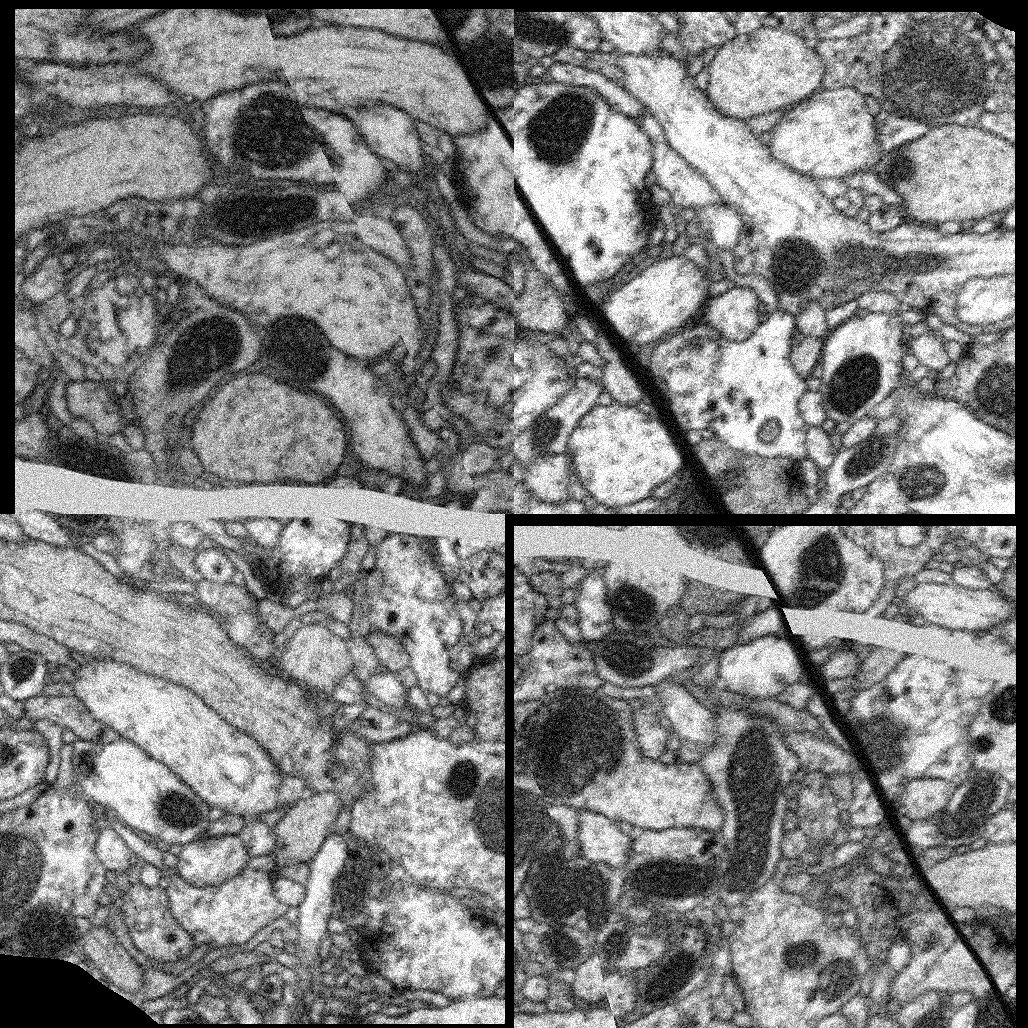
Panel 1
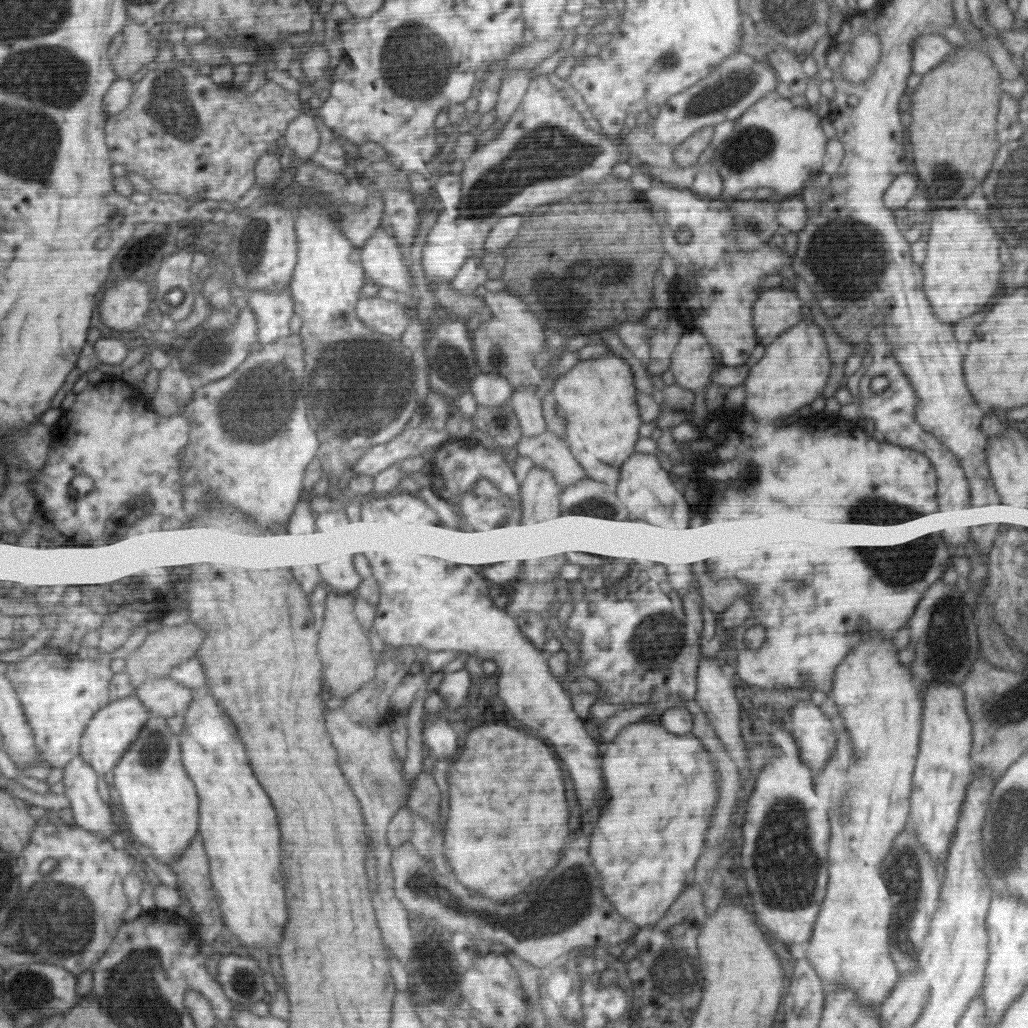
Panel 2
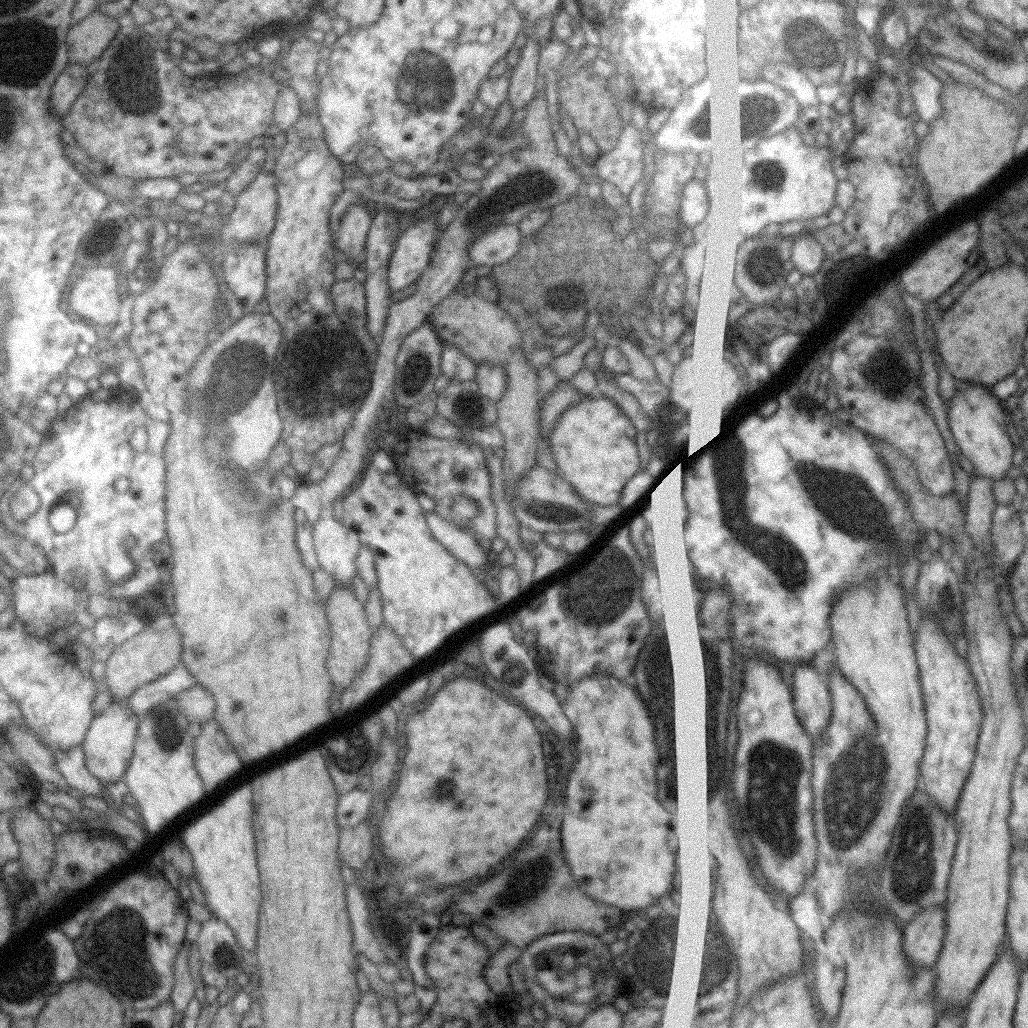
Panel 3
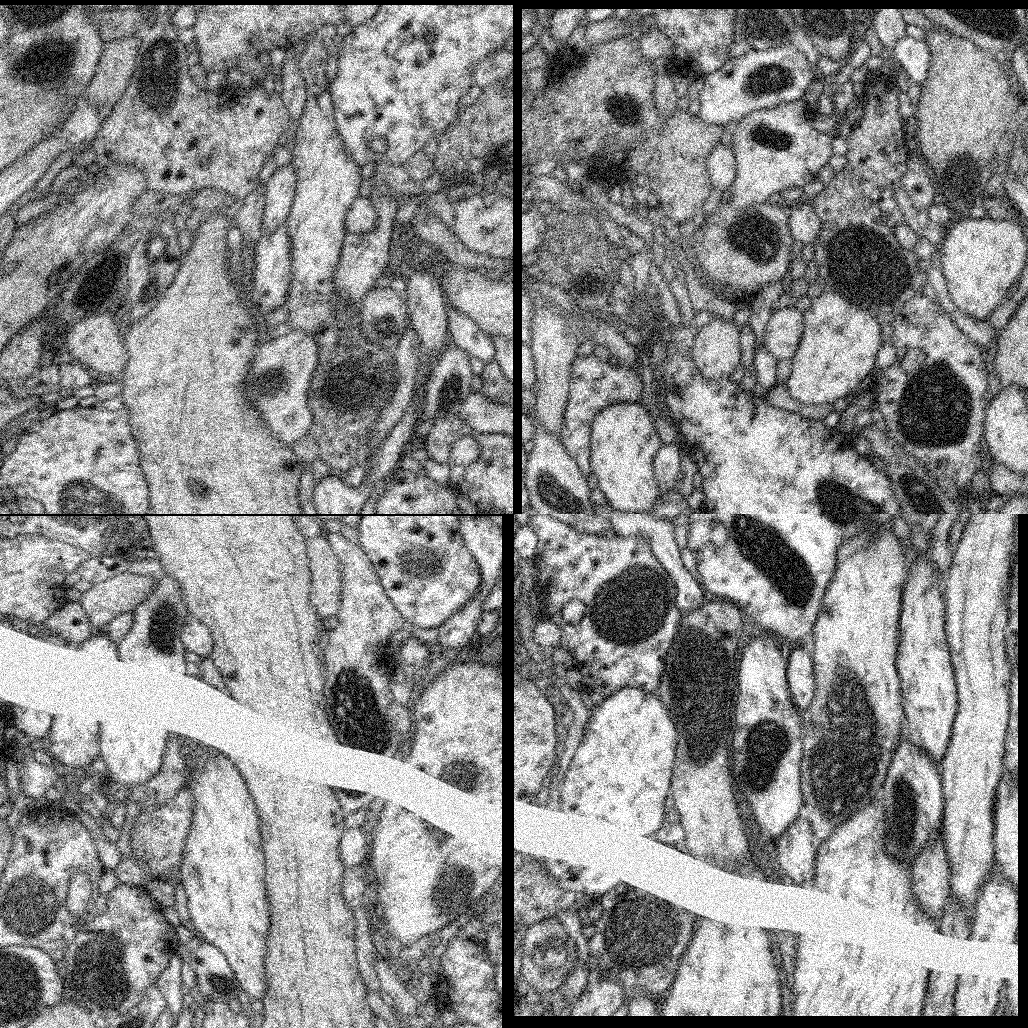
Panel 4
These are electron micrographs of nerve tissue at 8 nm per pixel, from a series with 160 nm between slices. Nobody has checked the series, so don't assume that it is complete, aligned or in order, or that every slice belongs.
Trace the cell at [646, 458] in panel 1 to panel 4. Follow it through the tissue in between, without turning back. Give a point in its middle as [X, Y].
[622, 442]

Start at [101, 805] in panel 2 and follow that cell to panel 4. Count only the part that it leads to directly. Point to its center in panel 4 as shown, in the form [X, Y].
[33, 716]

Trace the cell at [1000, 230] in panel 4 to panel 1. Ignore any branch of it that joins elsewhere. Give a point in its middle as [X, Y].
[827, 131]

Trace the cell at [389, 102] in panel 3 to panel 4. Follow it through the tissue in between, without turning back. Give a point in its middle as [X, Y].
[389, 82]

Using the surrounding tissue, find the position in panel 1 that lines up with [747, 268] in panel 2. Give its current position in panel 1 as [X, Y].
[756, 364]

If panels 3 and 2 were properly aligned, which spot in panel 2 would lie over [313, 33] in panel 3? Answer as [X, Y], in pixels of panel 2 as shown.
[323, 44]

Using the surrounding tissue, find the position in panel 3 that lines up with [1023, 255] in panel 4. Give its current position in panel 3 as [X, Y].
[976, 232]

